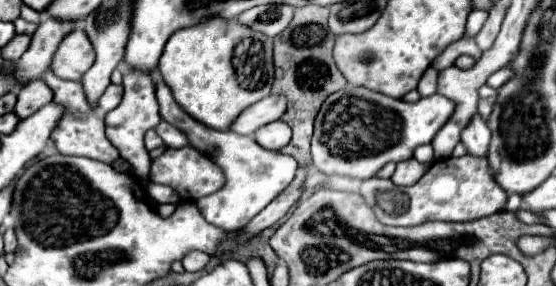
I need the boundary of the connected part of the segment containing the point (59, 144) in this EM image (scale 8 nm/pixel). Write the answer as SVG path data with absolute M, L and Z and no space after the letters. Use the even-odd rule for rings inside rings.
M51 70L45 72L43 80L53 90L53 94L55 94L53 100L57 100L65 108L63 116L59 118L59 122L57 122L53 134L51 134L51 142L53 142L55 150L59 154L65 154L65 156L87 156L87 158L93 158L93 160L99 160L99 162L107 162L107 164L115 162L119 158L119 152L105 138L105 124L101 120L101 116L89 106L85 94L83 94L81 82L61 80Z

